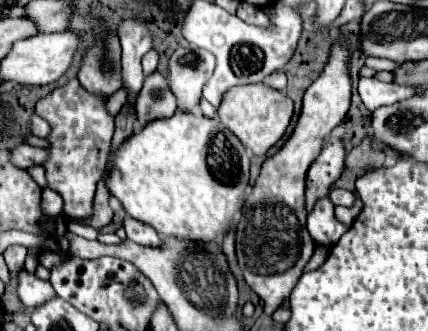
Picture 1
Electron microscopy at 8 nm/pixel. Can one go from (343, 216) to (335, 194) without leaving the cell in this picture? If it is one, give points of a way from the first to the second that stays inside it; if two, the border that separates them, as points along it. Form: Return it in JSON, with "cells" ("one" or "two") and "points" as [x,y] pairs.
{"cells":"two","points":[[335,206],[344,206],[347,208],[353,207],[356,202],[355,194]]}

